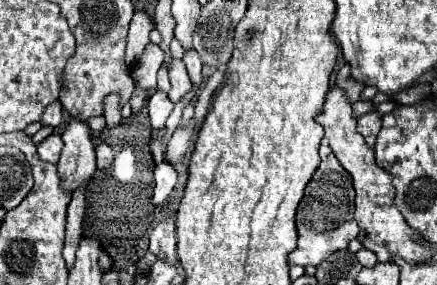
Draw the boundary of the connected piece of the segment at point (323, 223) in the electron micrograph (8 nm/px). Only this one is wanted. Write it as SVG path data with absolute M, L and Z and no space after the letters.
M323 142L319 148L321 164L317 172L313 174L311 182L305 188L305 196L299 202L297 210L297 232L299 232L299 242L297 248L289 254L291 264L313 264L319 266L323 260L327 260L333 252L345 250L353 238L359 234L359 226L353 218L353 200L355 200L355 190L351 184L349 172L345 172L339 164L339 160L329 152L329 146Z

